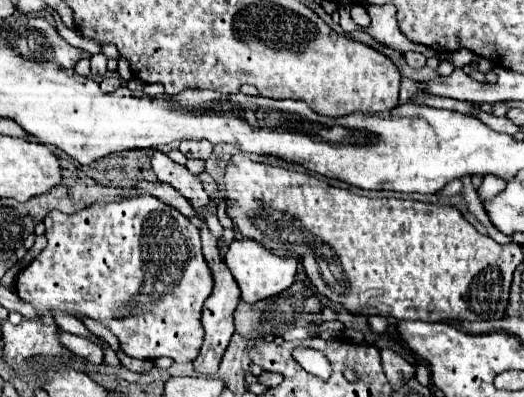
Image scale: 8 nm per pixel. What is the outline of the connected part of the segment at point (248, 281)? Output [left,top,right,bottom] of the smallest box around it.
[225,239,297,303]

